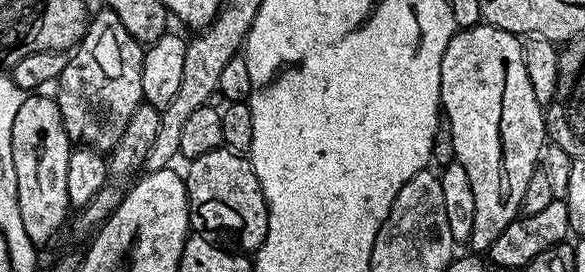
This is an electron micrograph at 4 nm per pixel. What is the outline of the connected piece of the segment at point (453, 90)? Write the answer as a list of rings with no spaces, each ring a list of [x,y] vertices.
[[[478,22],[475,28],[455,31],[454,37],[444,50],[440,66],[441,111],[450,124],[457,167],[462,167],[470,183],[470,200],[474,203],[474,217],[470,220],[470,244],[475,253],[490,249],[492,242],[504,234],[504,230],[518,219],[522,211],[524,190],[534,172],[539,171],[544,149],[548,144],[546,114],[536,100],[529,82],[528,66],[525,65],[524,44],[515,33],[505,32],[496,26]]]

